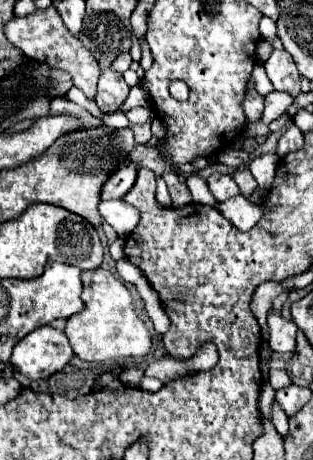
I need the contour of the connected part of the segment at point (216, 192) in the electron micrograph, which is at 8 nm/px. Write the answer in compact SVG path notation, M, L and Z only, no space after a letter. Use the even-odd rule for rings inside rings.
M212 174L206 182L208 182L208 188L210 188L212 196L214 196L218 202L228 200L228 198L240 194L236 182L234 182L230 176L224 176L224 174Z

